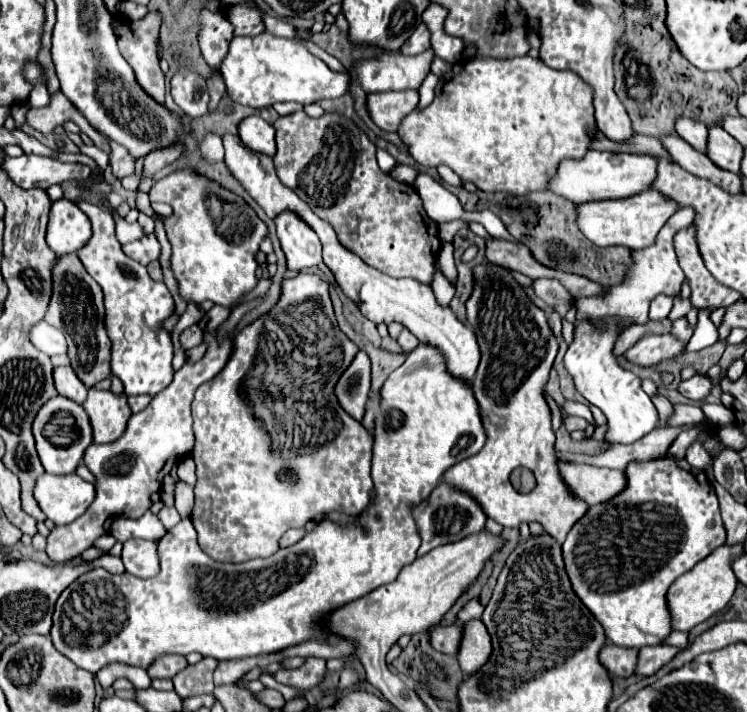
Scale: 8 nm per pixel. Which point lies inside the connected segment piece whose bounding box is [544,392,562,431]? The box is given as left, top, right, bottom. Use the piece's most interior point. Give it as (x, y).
(555, 411)

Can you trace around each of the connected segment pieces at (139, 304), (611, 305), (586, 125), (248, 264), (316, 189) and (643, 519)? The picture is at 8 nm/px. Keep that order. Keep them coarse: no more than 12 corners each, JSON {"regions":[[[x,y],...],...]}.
{"regions":[[[86,201],[78,257],[104,291],[112,373],[154,397],[174,377],[164,281],[124,255]],[[676,211],[656,243],[634,253],[622,285],[578,299],[578,317],[646,323],[656,295],[680,295],[686,277],[672,239],[692,225]],[[534,57],[458,61],[398,127],[424,167],[544,191],[594,91]],[[186,169],[150,201],[184,301],[232,309],[258,285],[266,225]],[[336,113],[274,129],[280,181],[390,277],[442,245],[412,185]],[[628,463],[562,551],[620,647],[672,631],[670,585],[726,543],[706,473]]]}

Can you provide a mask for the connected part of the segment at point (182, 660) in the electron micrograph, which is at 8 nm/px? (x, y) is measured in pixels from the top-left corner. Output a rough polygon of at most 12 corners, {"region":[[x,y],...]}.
{"region":[[184,655],[156,657],[146,671],[152,679],[172,679],[188,667]]}

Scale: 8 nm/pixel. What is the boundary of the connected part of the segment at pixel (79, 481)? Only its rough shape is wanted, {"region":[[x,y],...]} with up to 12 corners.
{"region":[[44,473],[34,487],[56,525],[76,521],[96,487],[76,473]]}

